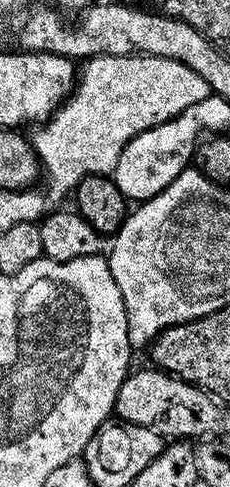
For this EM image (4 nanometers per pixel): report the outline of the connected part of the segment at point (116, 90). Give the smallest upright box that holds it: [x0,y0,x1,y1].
[32,55,211,201]

